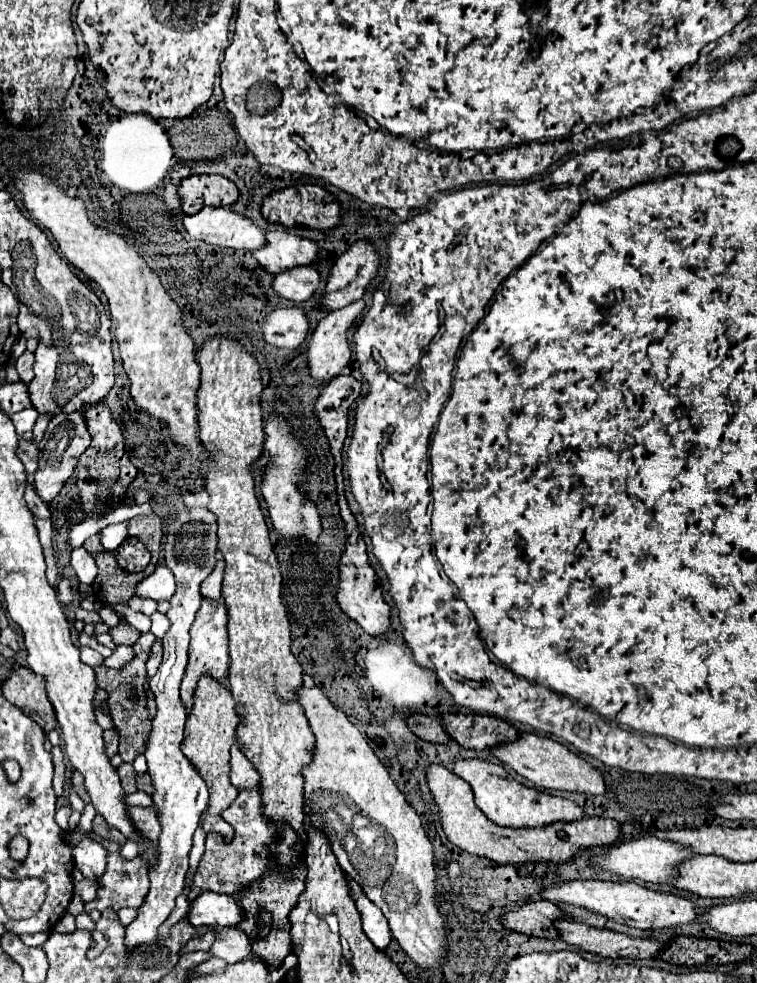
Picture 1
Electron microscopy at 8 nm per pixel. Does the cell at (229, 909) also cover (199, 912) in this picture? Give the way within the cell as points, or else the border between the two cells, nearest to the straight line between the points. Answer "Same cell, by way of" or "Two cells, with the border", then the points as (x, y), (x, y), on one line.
Same cell, by way of (215, 911)

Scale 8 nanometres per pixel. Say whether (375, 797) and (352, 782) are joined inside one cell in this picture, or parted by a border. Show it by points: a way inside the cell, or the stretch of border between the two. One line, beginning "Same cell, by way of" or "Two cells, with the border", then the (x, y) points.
Same cell, by way of (361, 795)

